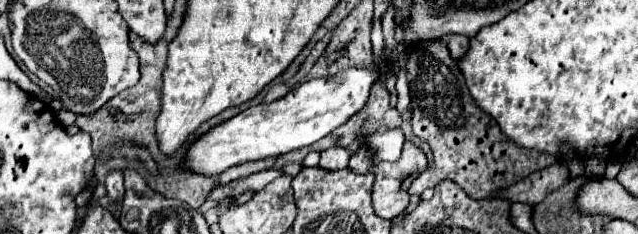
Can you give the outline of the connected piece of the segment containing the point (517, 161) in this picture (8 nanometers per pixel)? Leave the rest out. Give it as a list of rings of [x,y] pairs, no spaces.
[[[426,41],[418,49],[410,49],[404,57],[410,99],[412,99],[412,131],[426,139],[434,153],[434,165],[424,169],[410,185],[410,195],[420,195],[428,187],[436,187],[442,179],[452,179],[474,199],[496,197],[502,187],[510,187],[526,175],[556,163],[554,155],[522,149],[514,145],[470,97],[464,77],[450,57],[444,41]]]

